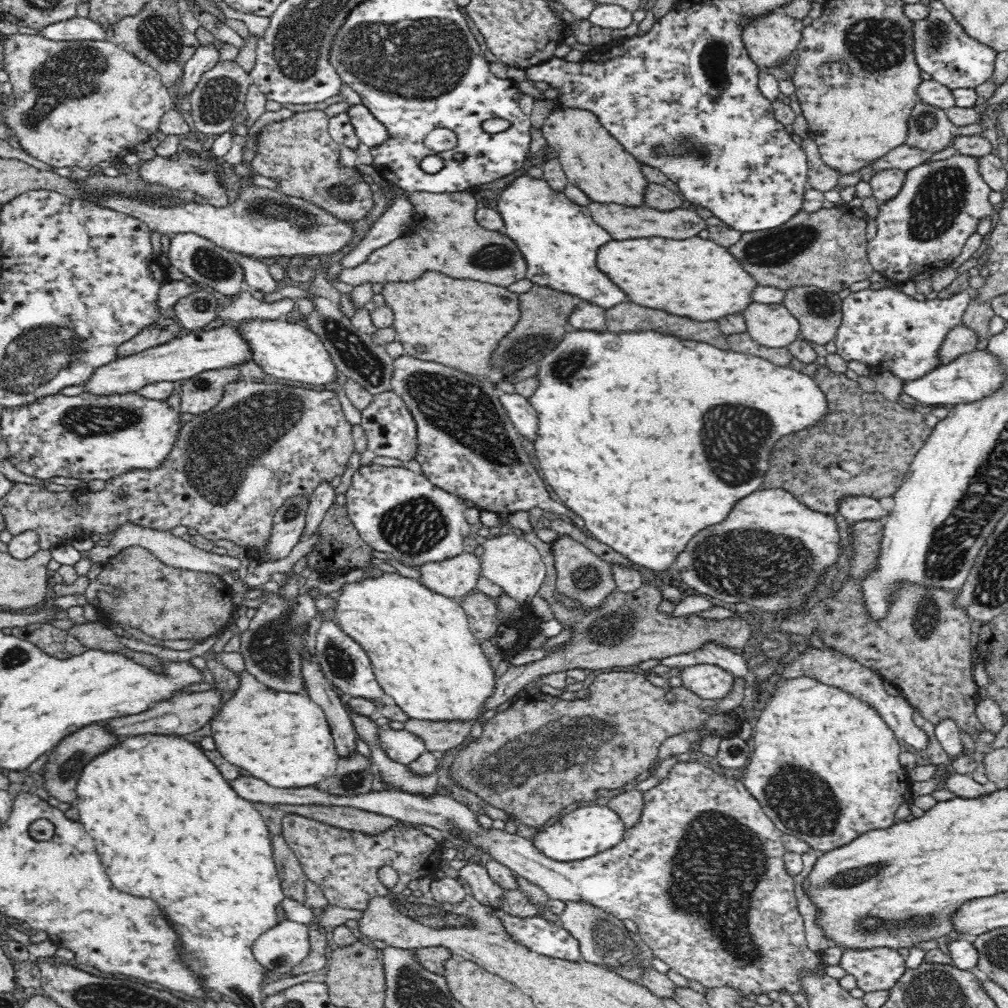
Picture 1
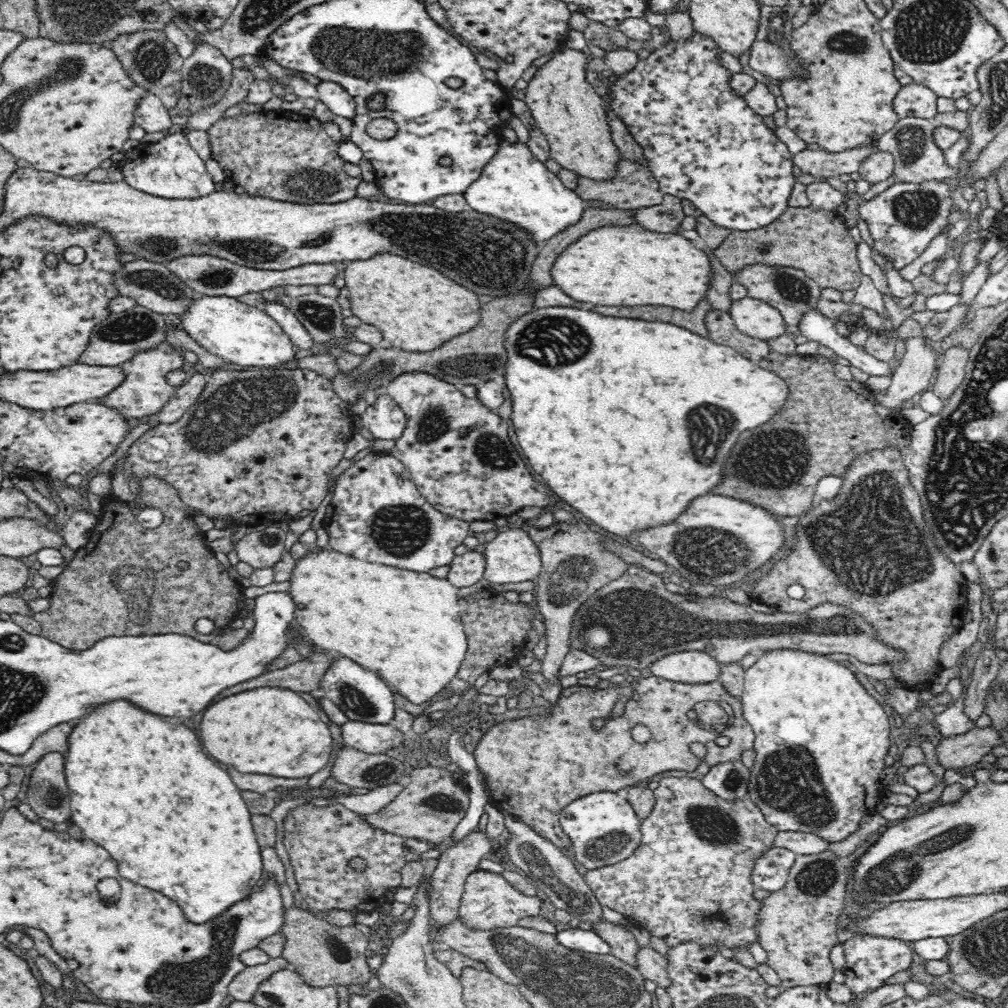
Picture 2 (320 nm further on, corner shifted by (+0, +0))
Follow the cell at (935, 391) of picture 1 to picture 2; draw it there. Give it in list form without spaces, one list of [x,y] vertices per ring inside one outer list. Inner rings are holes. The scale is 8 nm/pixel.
[[[810,308],[802,314],[798,328],[808,341],[830,348],[836,356],[849,360],[852,366],[872,376],[882,376],[890,372],[890,362],[882,362],[850,341],[848,336],[836,331],[834,320],[826,317],[816,308]]]

